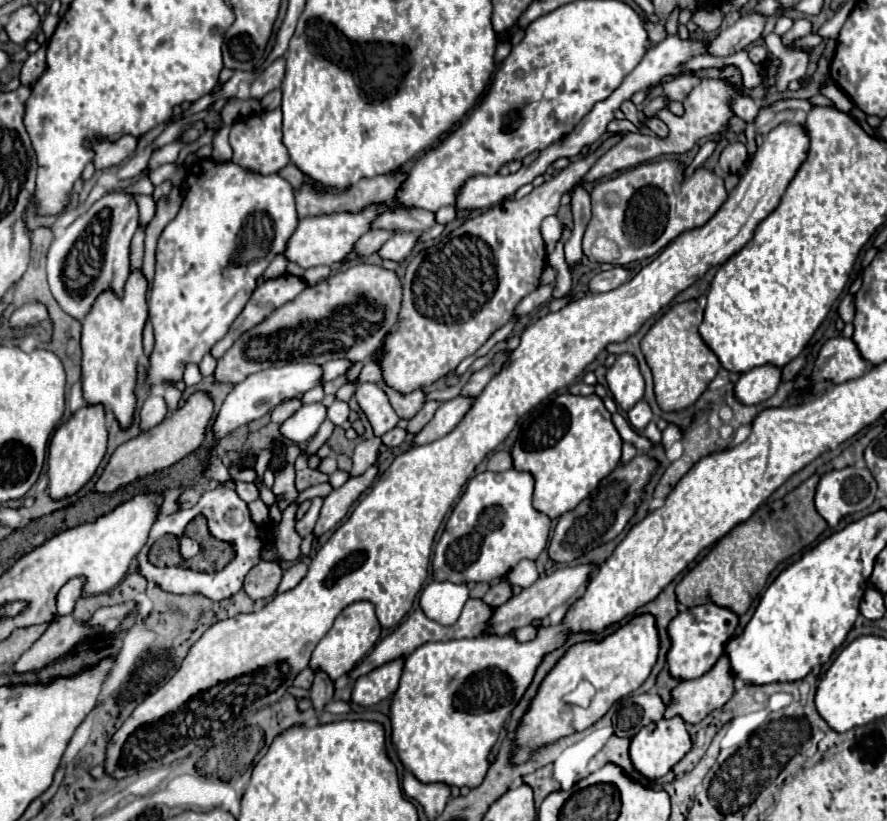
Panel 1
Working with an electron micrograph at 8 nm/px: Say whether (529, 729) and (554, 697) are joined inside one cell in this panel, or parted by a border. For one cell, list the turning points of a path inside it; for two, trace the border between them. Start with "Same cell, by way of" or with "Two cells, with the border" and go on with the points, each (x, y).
Same cell, by way of (538, 710)

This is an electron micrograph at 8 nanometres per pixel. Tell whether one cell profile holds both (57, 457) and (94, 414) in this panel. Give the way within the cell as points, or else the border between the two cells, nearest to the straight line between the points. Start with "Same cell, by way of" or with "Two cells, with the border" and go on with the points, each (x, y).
Same cell, by way of (58, 450), (75, 442)

